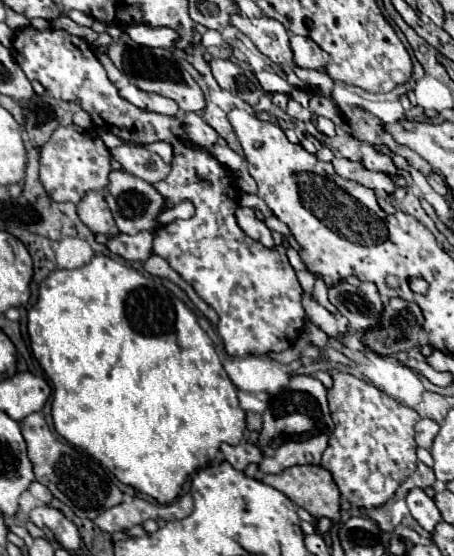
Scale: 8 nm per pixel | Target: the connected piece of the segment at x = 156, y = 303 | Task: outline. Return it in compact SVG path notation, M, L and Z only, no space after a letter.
M94 256L86 266L76 270L54 270L42 284L38 292L38 302L28 312L28 334L30 334L30 348L36 356L38 364L46 372L46 376L52 380L54 386L54 400L52 400L52 418L56 432L70 442L76 448L86 450L92 458L96 458L100 464L104 464L122 484L132 486L134 490L154 498L158 504L170 504L182 490L184 480L200 470L206 468L222 442L226 444L238 444L246 430L246 416L244 410L238 406L236 388L230 382L228 374L224 372L220 358L210 342L210 338L202 332L196 314L188 310L176 296L172 296L164 286L132 266L126 266L122 262L116 262L108 256Z

